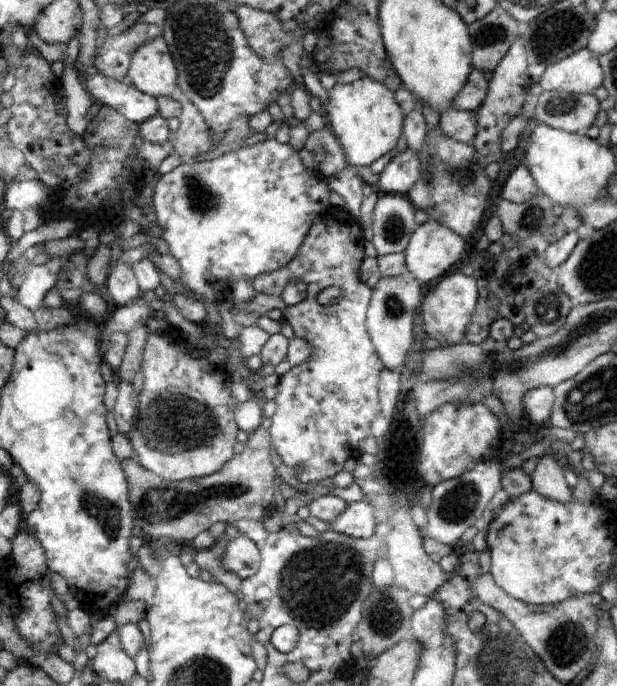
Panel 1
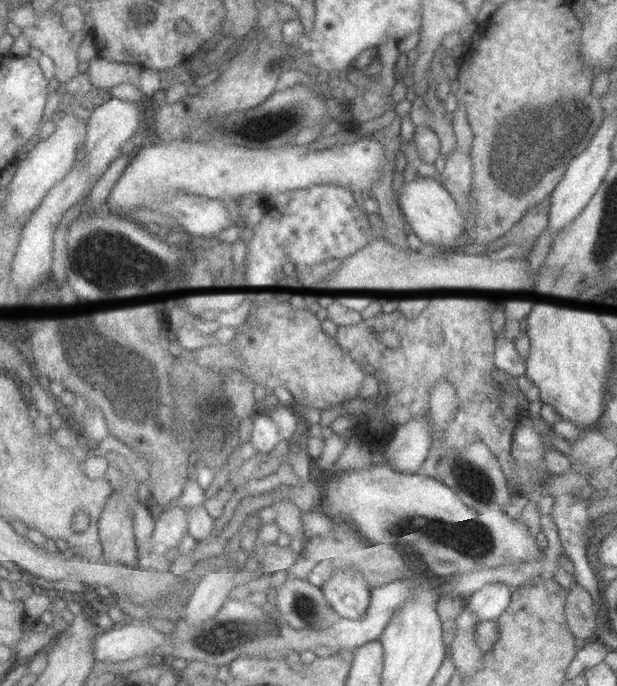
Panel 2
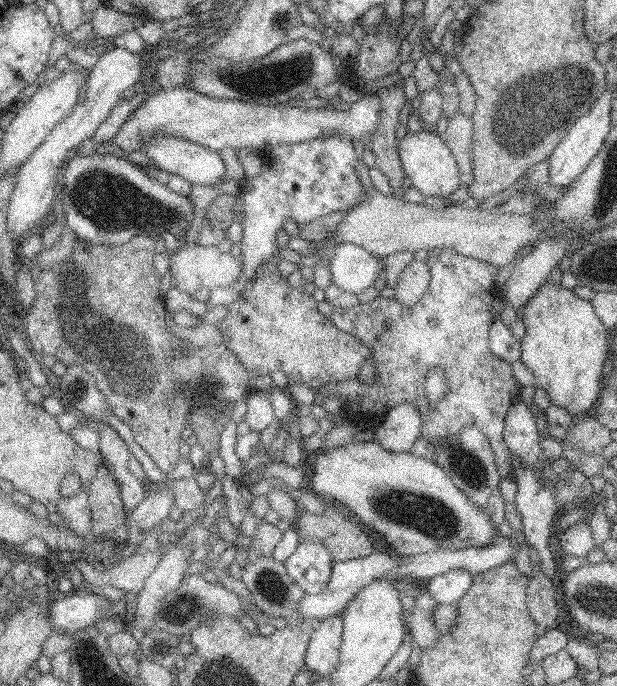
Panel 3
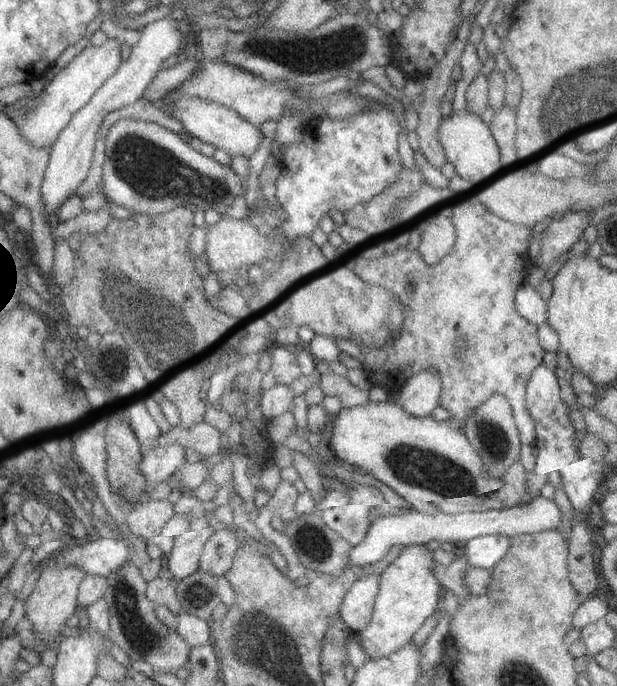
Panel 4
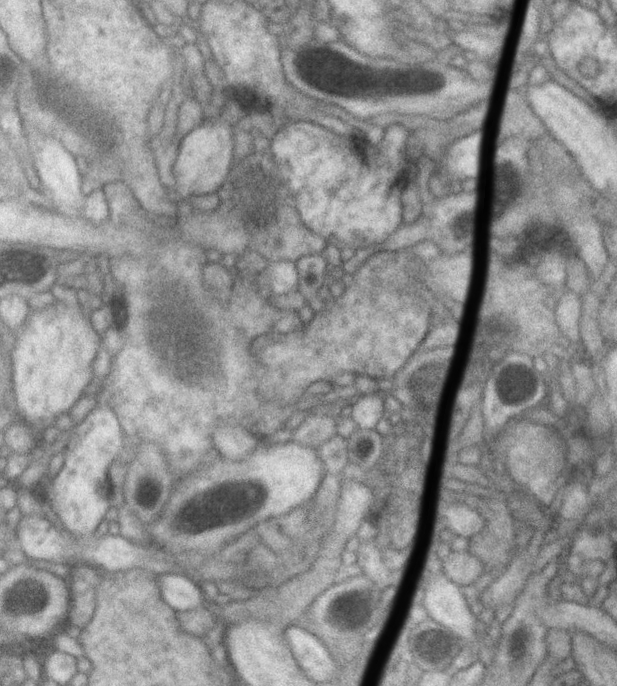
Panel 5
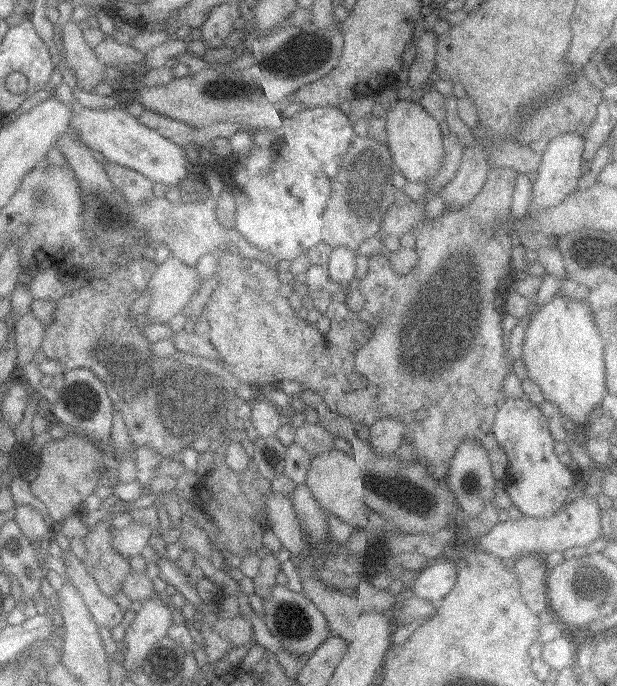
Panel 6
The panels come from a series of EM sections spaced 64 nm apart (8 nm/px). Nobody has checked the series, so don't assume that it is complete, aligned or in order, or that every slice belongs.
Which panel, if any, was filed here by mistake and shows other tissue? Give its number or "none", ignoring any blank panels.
1

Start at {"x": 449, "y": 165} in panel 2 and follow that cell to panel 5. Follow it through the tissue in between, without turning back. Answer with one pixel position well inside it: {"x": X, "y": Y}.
{"x": 166, "y": 152}

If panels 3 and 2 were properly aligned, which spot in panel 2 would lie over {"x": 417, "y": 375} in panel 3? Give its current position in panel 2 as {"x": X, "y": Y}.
{"x": 423, "y": 393}

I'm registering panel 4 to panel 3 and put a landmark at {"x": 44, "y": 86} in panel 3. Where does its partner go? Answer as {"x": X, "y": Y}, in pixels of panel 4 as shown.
{"x": 88, "y": 48}

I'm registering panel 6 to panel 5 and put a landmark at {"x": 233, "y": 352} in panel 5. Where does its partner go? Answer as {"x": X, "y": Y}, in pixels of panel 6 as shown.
{"x": 391, "y": 338}

